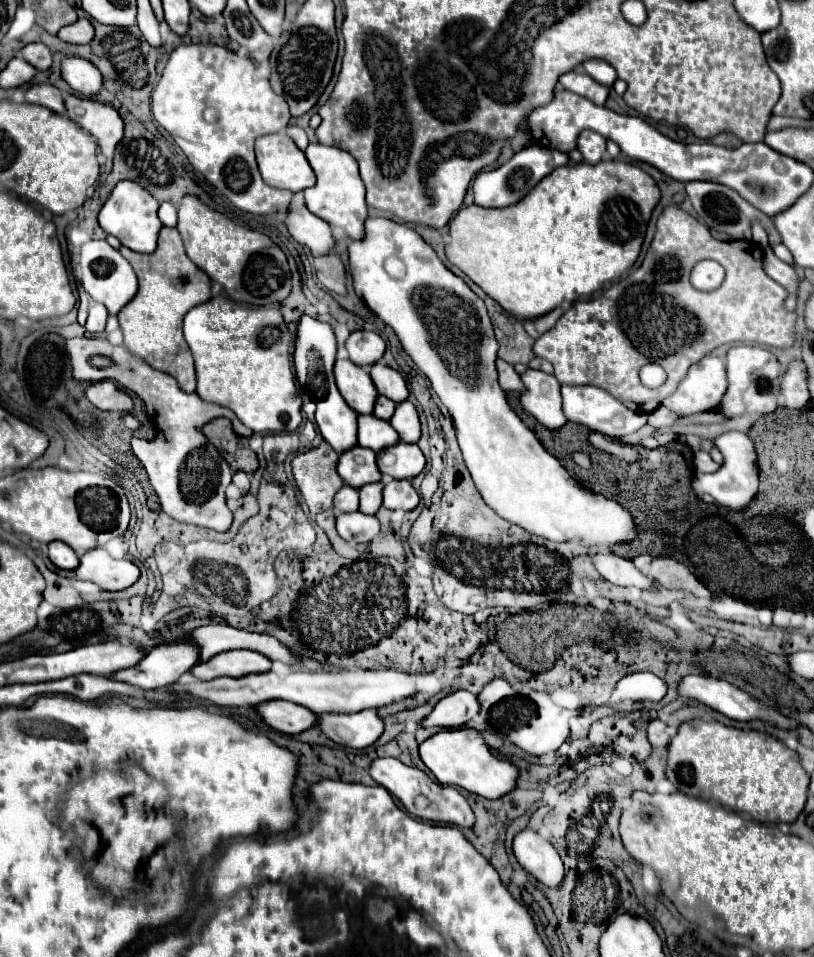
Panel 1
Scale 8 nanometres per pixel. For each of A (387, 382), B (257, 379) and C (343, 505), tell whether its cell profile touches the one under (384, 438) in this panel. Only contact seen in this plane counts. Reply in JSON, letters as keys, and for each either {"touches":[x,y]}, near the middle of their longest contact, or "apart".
{"A":"apart","B":"apart","C":"apart"}

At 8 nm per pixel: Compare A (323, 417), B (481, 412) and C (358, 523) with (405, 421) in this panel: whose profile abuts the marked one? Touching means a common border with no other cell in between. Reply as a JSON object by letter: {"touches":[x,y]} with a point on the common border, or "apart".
{"A":"apart","B":"apart","C":"apart"}

